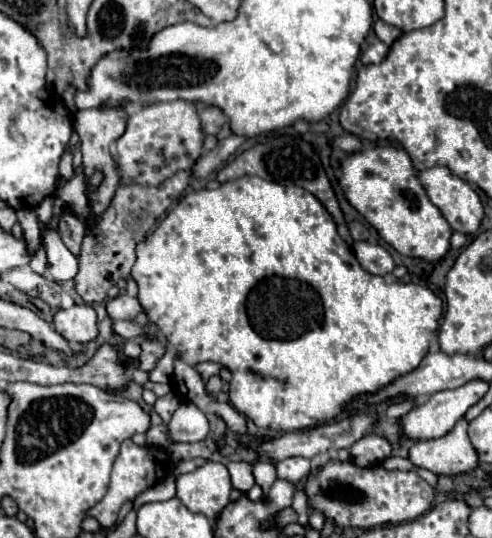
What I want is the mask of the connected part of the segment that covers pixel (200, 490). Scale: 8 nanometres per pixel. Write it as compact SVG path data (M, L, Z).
M206 462L190 474L182 474L176 480L176 496L182 504L208 516L210 520L230 502L232 482L228 468L220 462Z

